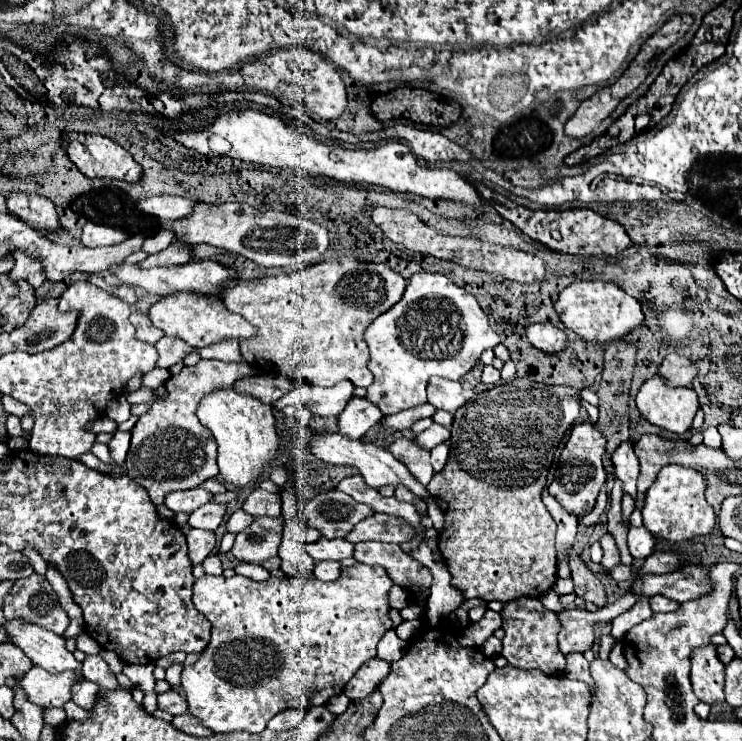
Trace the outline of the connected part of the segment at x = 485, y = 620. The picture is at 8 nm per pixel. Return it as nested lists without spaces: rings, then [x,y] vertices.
[[[487,610],[479,622],[471,622],[463,629],[459,643],[463,647],[479,647],[497,628],[501,628],[501,614]]]

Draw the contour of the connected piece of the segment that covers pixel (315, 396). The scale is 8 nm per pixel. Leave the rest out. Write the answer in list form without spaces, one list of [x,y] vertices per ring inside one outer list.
[[[345,380],[335,384],[333,388],[313,386],[313,384],[301,384],[297,390],[289,392],[281,402],[277,402],[273,409],[282,410],[288,405],[307,404],[313,414],[317,416],[337,416],[345,410],[347,402],[353,398],[353,382]]]

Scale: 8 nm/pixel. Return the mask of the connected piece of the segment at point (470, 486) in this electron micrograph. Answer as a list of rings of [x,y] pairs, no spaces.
[[[515,378],[487,392],[475,394],[465,402],[453,418],[449,460],[445,468],[427,484],[429,494],[447,502],[443,532],[439,532],[439,552],[451,574],[451,586],[461,590],[463,598],[499,600],[529,596],[541,598],[557,580],[555,552],[555,522],[541,502],[541,492],[547,484],[547,472],[553,454],[563,436],[579,416],[581,394],[571,386],[537,384],[529,378]]]

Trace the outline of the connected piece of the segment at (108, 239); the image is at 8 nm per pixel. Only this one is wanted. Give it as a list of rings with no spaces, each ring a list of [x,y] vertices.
[[[87,222],[87,226],[83,228],[83,236],[81,242],[89,248],[95,246],[111,246],[111,244],[119,244],[127,238],[127,234],[119,228],[111,228],[111,226],[103,226],[103,224],[95,224],[95,222]]]

